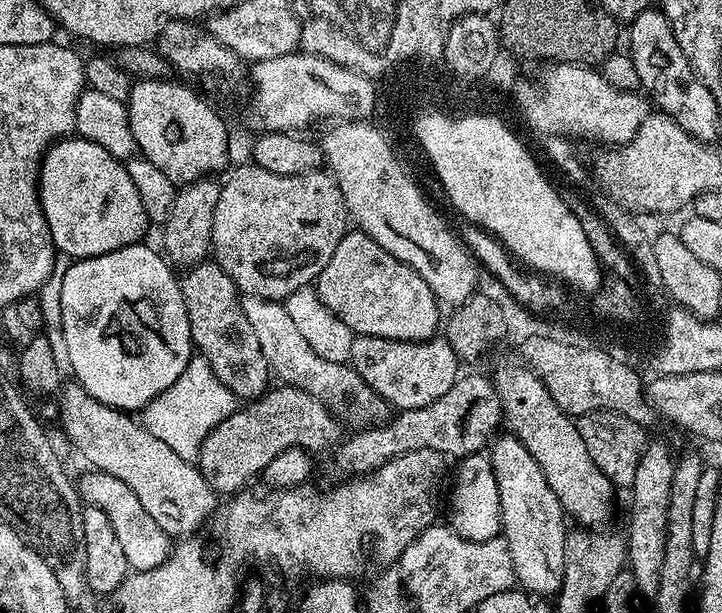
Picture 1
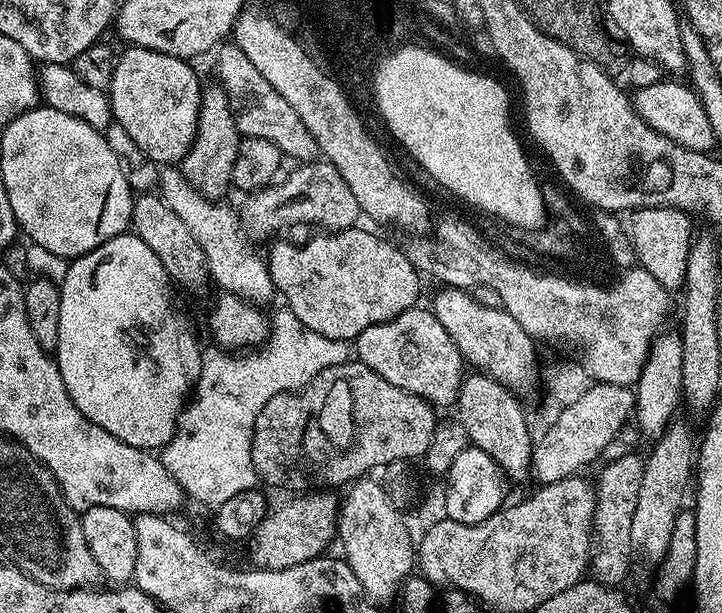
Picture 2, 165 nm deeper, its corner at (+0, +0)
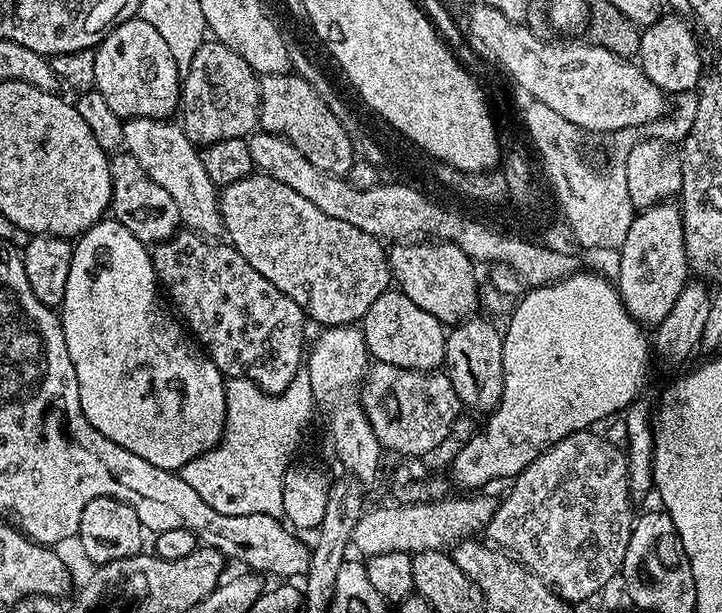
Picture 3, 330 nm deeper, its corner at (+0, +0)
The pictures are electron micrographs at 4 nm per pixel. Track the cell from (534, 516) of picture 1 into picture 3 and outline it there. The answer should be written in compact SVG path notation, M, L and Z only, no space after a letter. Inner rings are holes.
M476 319L462 320L447 333L444 364L447 365L446 375L450 378L454 386L454 394L458 394L461 405L473 413L488 414L500 404L502 398L504 338L499 327L496 329L488 320Z

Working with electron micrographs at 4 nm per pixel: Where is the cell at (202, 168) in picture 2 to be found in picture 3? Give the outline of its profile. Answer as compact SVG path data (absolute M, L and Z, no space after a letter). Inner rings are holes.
M209 39L198 46L188 71L182 80L180 108L184 112L182 127L197 146L207 146L230 138L239 140L251 137L260 122L260 82L258 73L230 46Z

